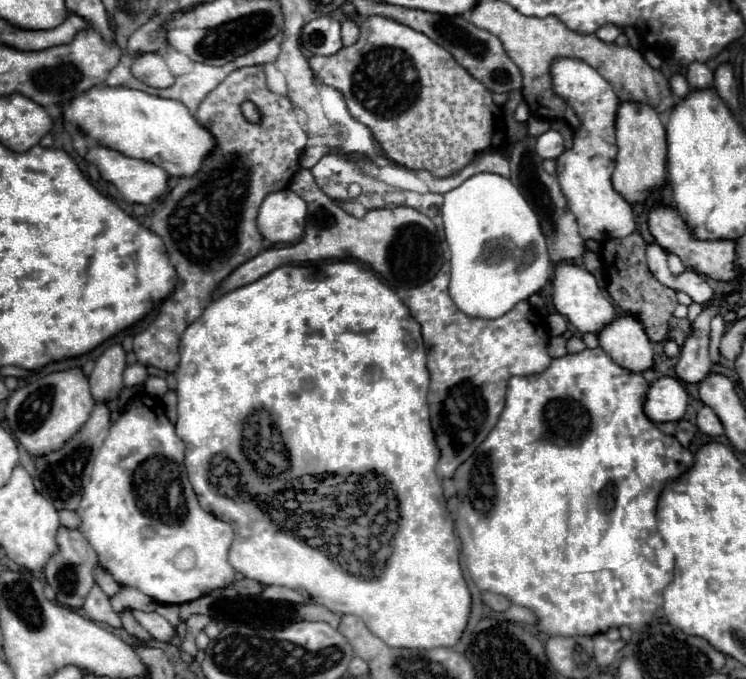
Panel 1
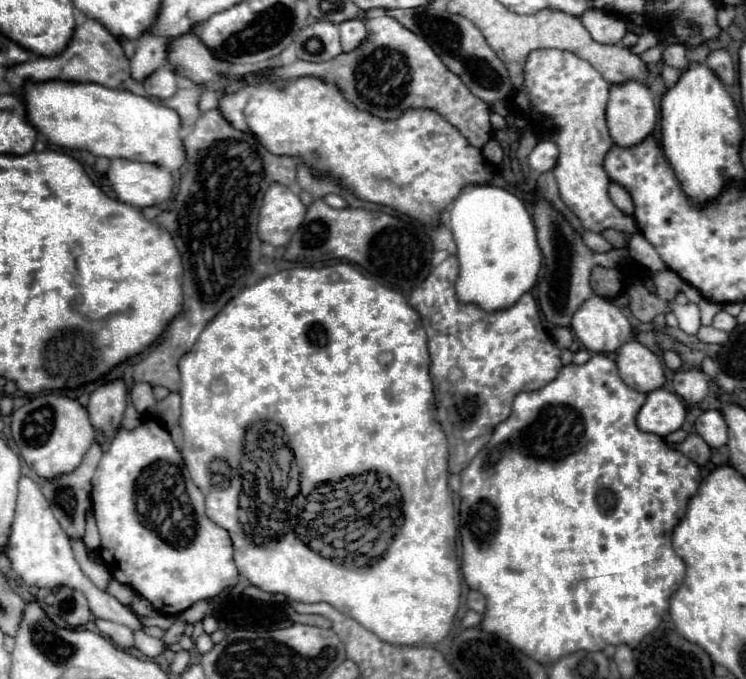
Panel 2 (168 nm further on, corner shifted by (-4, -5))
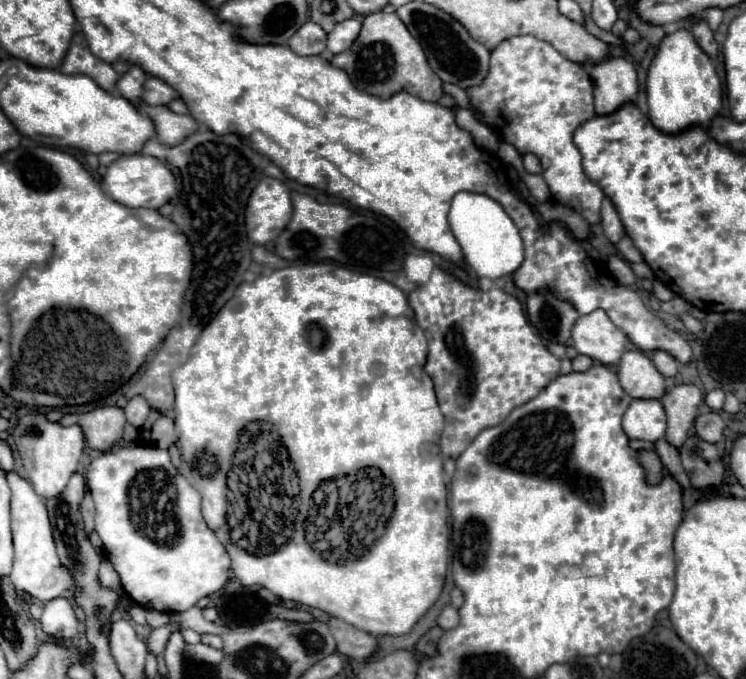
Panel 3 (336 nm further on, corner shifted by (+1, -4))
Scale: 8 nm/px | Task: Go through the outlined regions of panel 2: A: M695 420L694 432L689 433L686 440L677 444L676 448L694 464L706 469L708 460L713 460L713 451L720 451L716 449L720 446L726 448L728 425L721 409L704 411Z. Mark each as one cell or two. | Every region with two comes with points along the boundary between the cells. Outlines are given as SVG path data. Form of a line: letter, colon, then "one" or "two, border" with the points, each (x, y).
A: two, border (694, 432), (703, 441), (712, 451)

